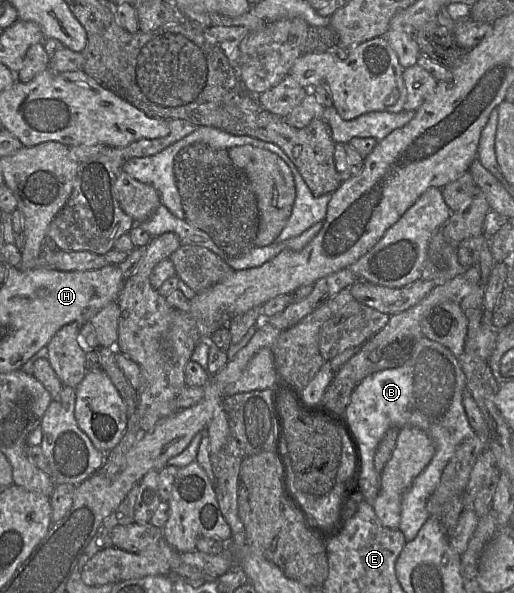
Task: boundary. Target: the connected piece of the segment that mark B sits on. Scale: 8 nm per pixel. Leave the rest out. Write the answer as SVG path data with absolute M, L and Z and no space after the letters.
M423 336L417 341L412 356L405 364L367 376L356 385L351 394L345 414L360 445L360 492L370 505L380 490L380 475L374 468L374 455L387 430L415 427L424 431L435 445L432 460L415 478L402 499L399 529L406 542L415 539L428 519L427 501L438 487L442 473L457 448L466 439L476 435L462 403L465 390L466 378L459 359L445 346Z

